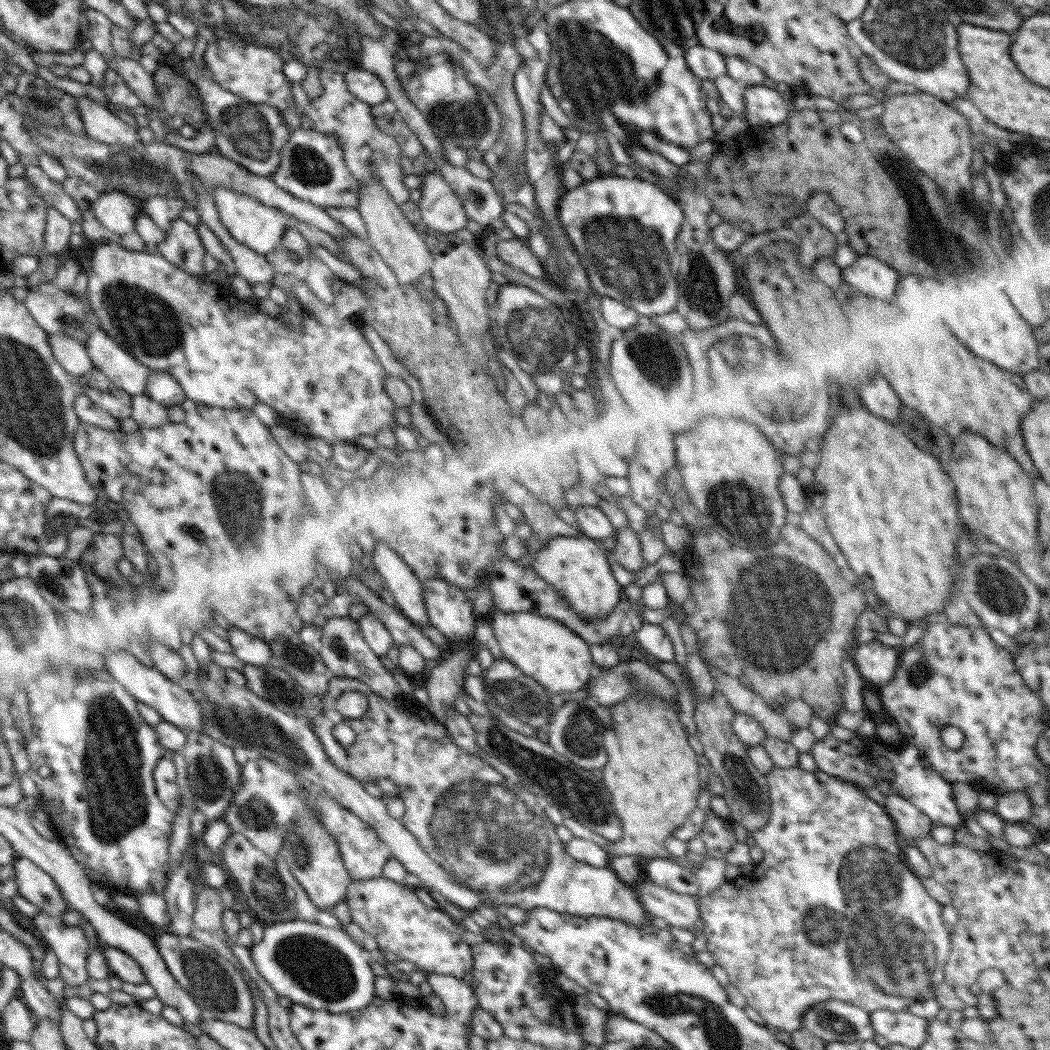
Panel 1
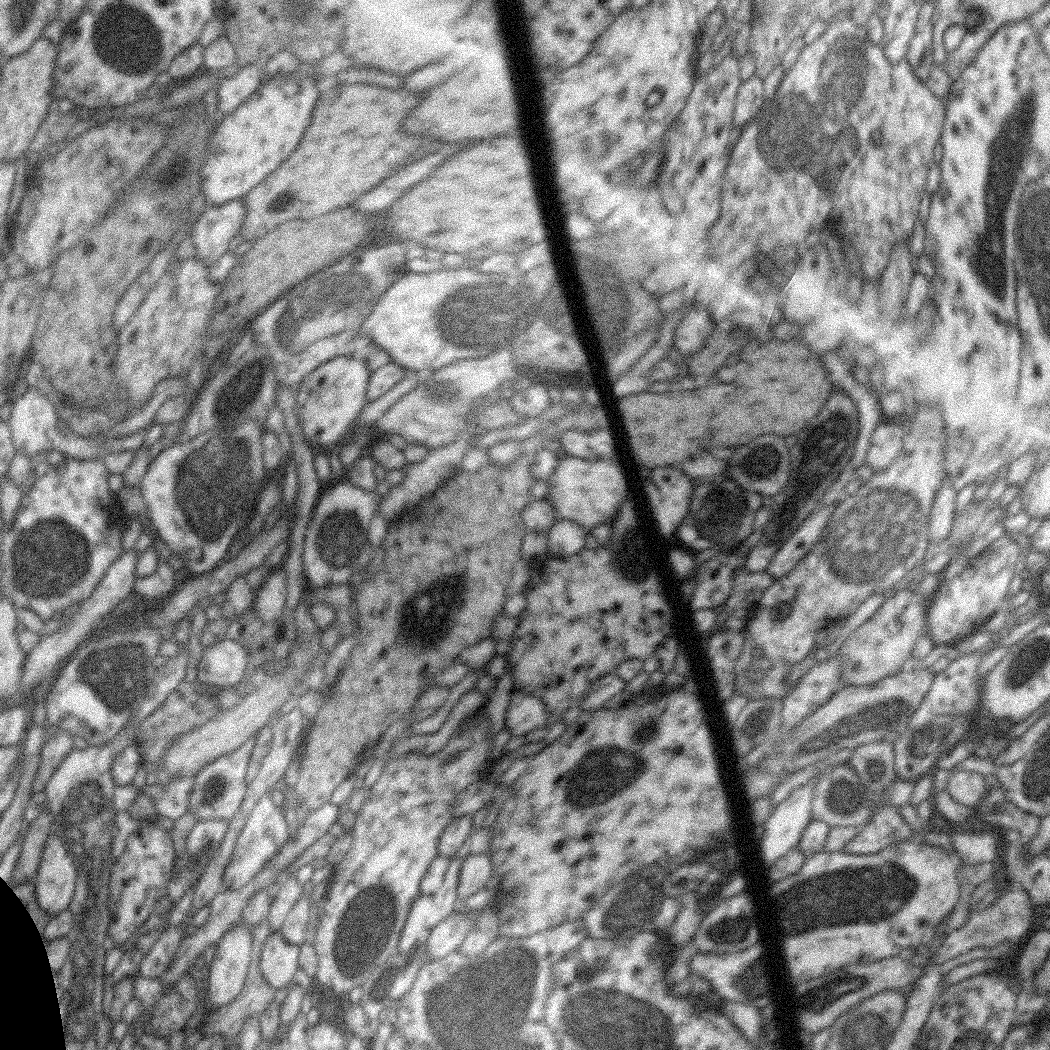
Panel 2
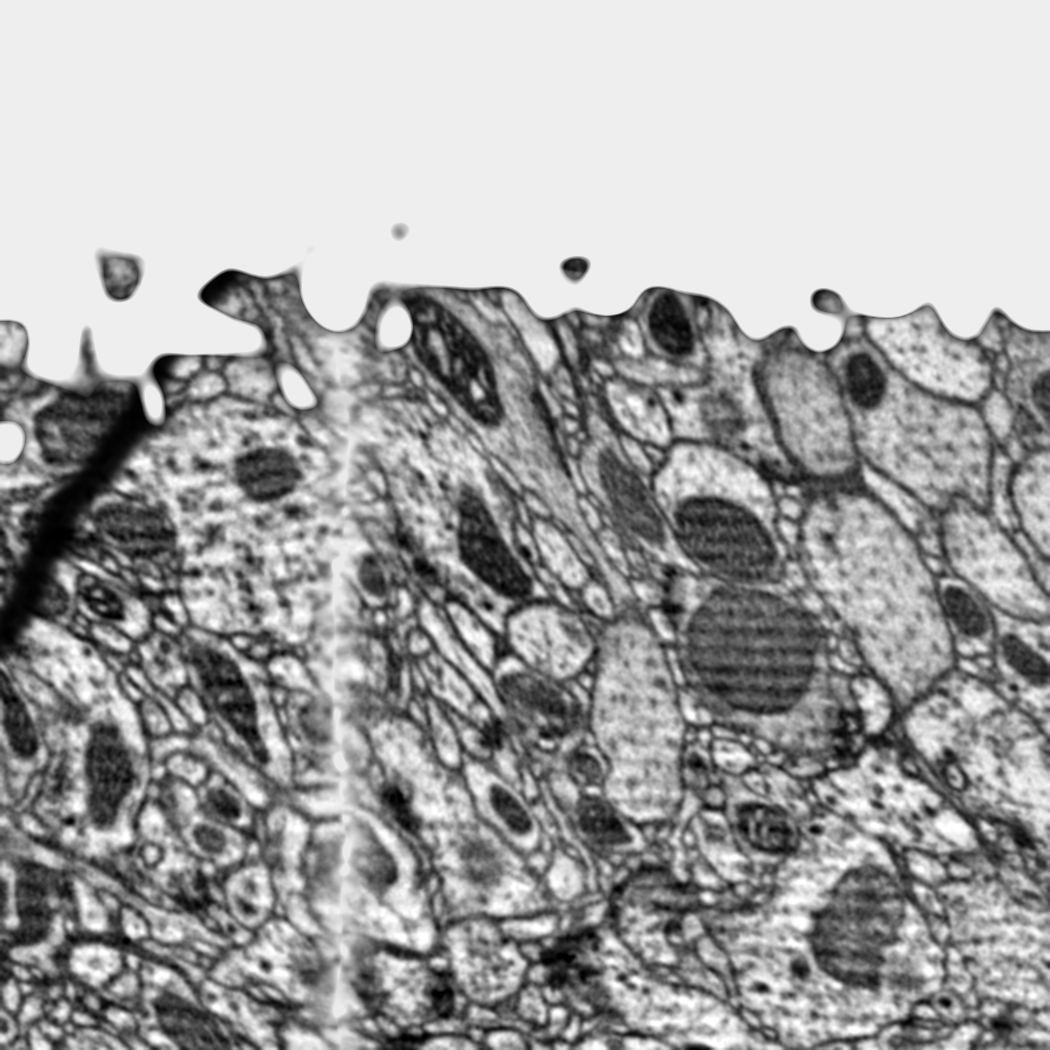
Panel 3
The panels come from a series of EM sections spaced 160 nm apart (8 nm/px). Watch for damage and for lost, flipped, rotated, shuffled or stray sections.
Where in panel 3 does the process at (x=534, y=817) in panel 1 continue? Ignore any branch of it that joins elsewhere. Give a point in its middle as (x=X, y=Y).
(x=477, y=872)

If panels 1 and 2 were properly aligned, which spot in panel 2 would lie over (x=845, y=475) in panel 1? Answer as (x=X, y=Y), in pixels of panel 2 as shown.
(x=444, y=235)

